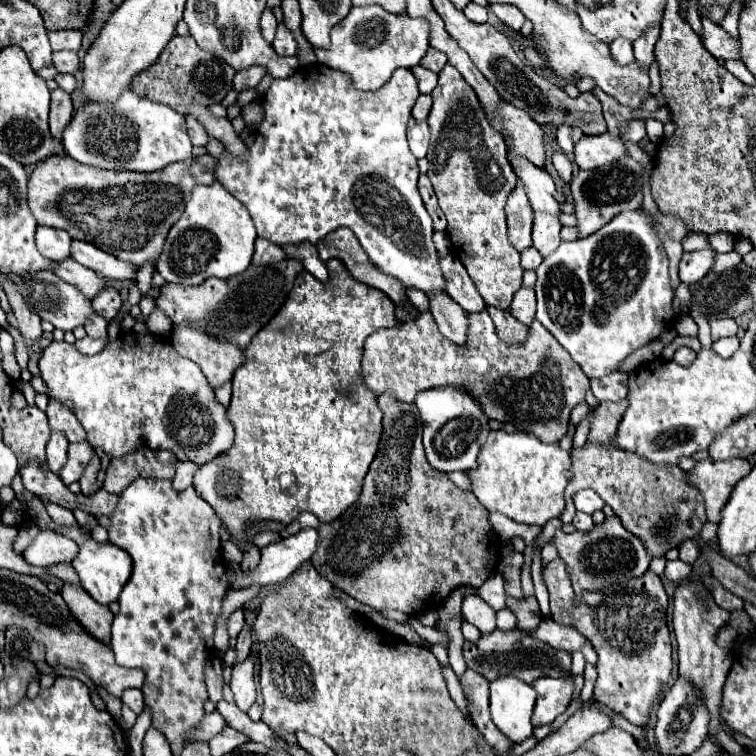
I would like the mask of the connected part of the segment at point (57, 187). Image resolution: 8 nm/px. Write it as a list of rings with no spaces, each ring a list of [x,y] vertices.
[[[52,155],[52,157],[40,161],[28,177],[28,207],[30,207],[32,215],[36,217],[38,225],[60,227],[60,229],[68,231],[72,239],[92,243],[98,249],[112,253],[118,259],[132,261],[134,265],[140,267],[146,261],[156,263],[158,255],[162,253],[164,239],[166,239],[172,223],[176,223],[180,219],[184,205],[192,193],[192,187],[196,183],[212,185],[214,165],[216,165],[216,159],[212,155],[202,155],[202,157],[192,157],[190,161],[172,163],[156,173],[134,173],[134,171],[114,173],[114,171],[82,165],[68,155],[64,155],[64,157]]]

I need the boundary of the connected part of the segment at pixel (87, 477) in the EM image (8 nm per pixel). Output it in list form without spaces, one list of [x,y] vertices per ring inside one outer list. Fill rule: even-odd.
[[[94,455],[94,457],[92,457],[92,461],[86,465],[84,475],[82,475],[82,479],[80,479],[80,485],[82,485],[82,493],[84,493],[84,495],[88,495],[88,493],[90,493],[90,489],[92,489],[92,485],[94,485],[94,481],[96,481],[98,471],[100,471],[100,457],[98,457],[98,455]]]

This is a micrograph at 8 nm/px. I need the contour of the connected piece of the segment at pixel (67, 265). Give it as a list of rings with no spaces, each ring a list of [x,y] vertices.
[[[66,259],[60,261],[54,269],[52,269],[62,281],[74,285],[76,289],[80,289],[84,293],[84,297],[88,297],[88,301],[92,301],[100,291],[104,291],[106,287],[106,279],[102,279],[96,271],[82,267],[80,263]]]

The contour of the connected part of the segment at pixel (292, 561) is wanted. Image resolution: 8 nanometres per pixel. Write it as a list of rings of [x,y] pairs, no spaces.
[[[306,527],[296,535],[290,535],[278,543],[262,548],[258,569],[250,573],[239,571],[239,575],[245,575],[245,588],[253,585],[276,585],[284,581],[296,571],[300,563],[312,557],[312,553],[316,551],[316,543],[316,529]]]

